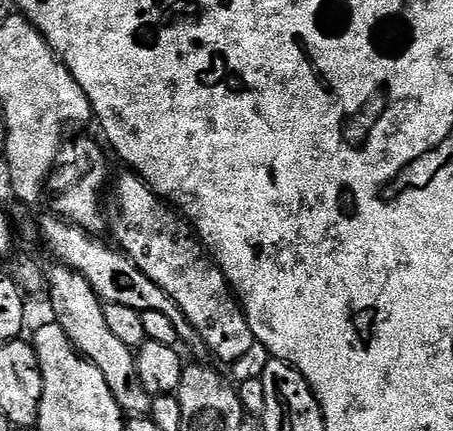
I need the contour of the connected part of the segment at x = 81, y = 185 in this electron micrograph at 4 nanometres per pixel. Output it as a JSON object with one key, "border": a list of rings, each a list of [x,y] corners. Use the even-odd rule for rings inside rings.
{"border":[[[76,139],[70,143],[63,148],[62,161],[52,168],[46,184],[50,199],[52,195],[51,210],[61,219],[67,219],[74,226],[81,227],[83,231],[100,233],[100,230],[105,230],[106,227],[106,211],[102,200],[110,183],[108,159],[104,156],[105,148],[100,148],[92,139]]]}

